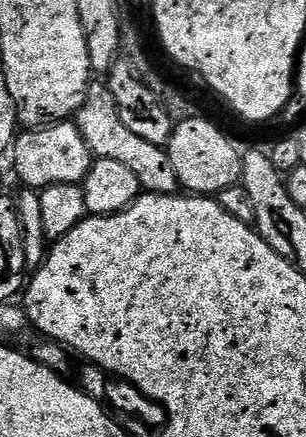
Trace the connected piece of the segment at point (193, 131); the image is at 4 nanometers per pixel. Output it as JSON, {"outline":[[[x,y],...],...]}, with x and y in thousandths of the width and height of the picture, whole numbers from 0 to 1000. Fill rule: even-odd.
{"outline":[[[631,263],[598,270],[565,293],[562,314],[542,334],[556,355],[556,373],[569,373],[569,391],[582,391],[582,410],[592,426],[627,446],[716,446],[739,428],[775,421],[784,414],[788,343],[771,343],[771,332],[703,286],[667,268]]]}

